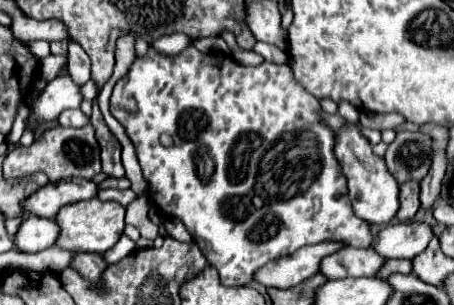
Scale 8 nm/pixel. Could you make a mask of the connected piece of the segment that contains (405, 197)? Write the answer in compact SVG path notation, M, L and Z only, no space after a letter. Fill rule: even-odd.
M406 181L404 185L400 185L400 209L396 215L400 221L412 221L412 217L418 213L420 209L418 193L420 193L418 181Z

